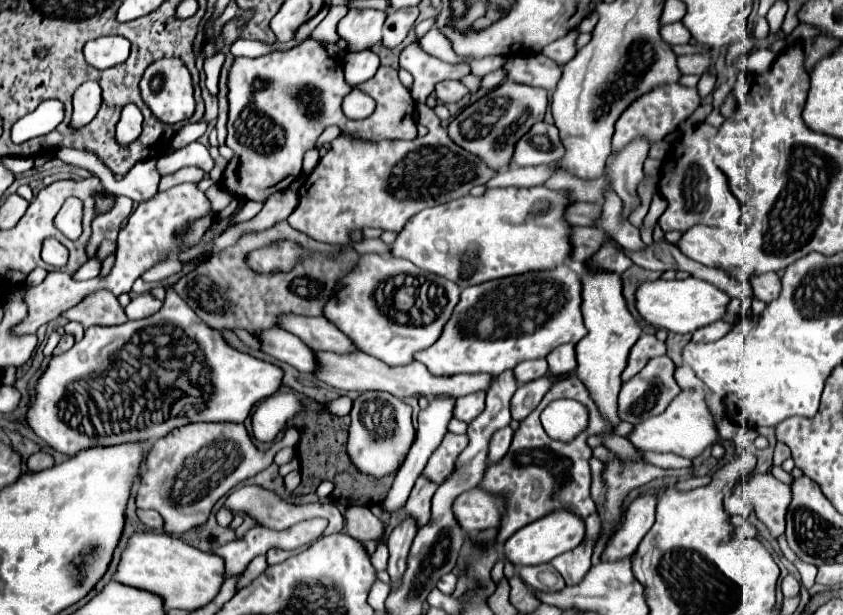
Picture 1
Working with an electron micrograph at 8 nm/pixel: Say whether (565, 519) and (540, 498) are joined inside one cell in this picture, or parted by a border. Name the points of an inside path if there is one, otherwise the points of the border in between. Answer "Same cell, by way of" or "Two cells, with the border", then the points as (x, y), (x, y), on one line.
Two cells, with the border (502, 544), (515, 534), (517, 530), (523, 529), (523, 526), (529, 525), (531, 522), (559, 508), (572, 510), (585, 521)

